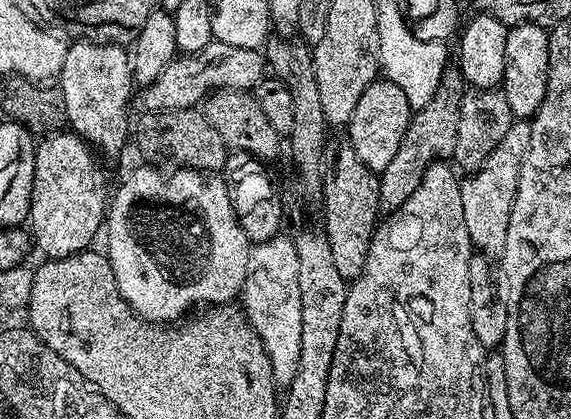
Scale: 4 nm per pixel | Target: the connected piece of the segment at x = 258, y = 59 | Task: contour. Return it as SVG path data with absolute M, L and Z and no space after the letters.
M211 40L202 50L177 55L169 62L166 70L154 78L154 82L143 85L138 92L141 113L169 112L183 108L196 108L213 92L223 88L230 90L255 89L256 85L266 76L266 56L263 51L242 46L226 46L226 42Z

